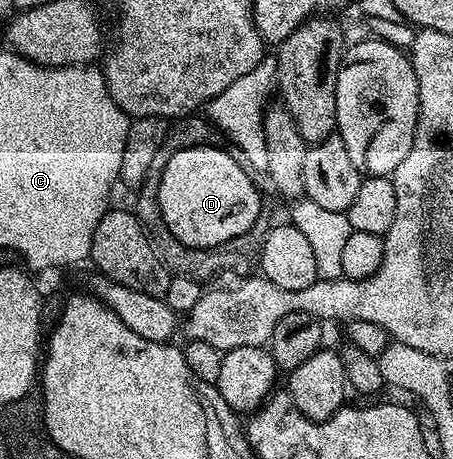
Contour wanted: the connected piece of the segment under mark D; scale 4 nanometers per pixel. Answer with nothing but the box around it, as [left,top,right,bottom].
[159,144,261,250]

